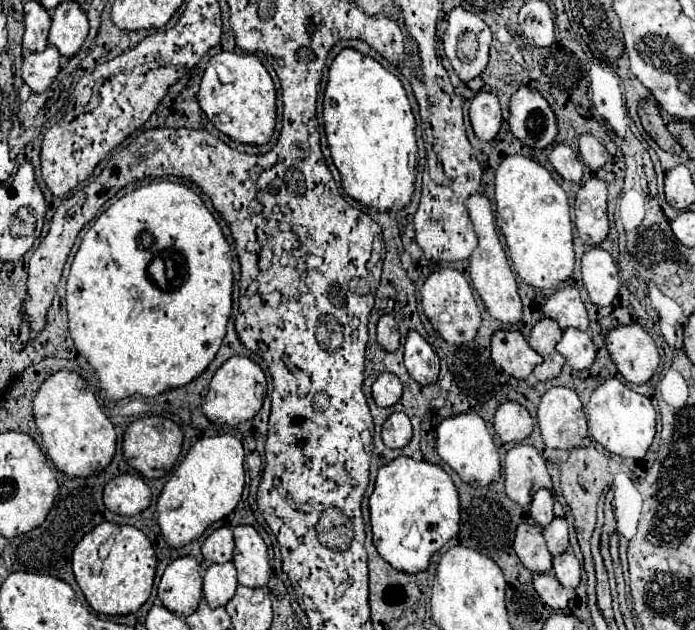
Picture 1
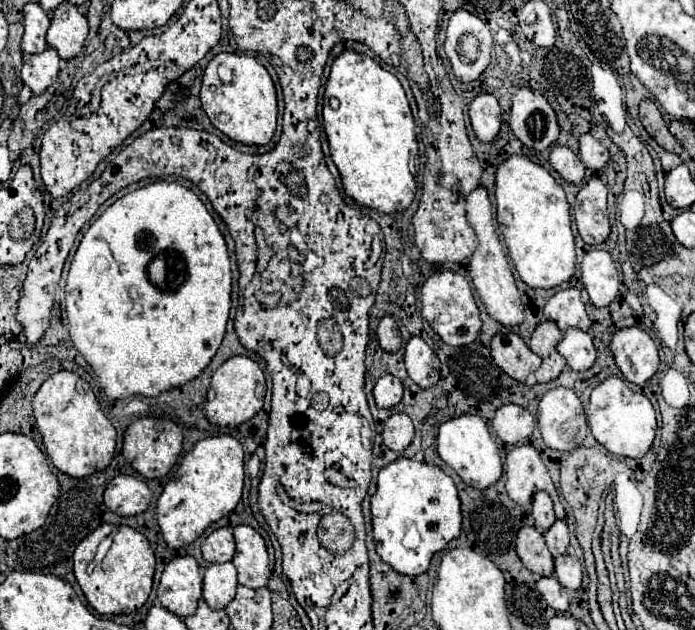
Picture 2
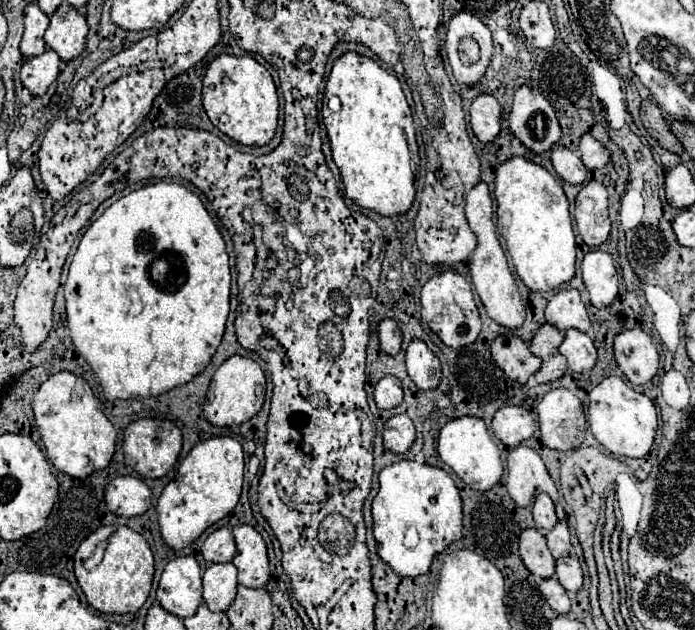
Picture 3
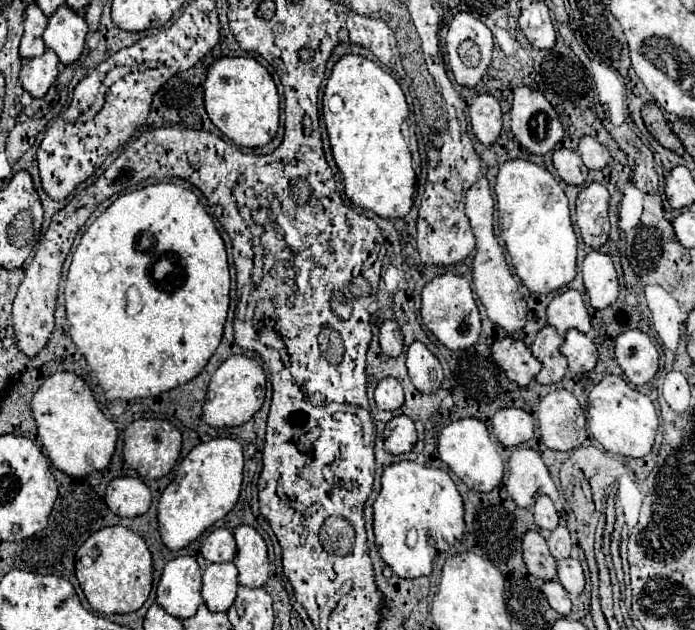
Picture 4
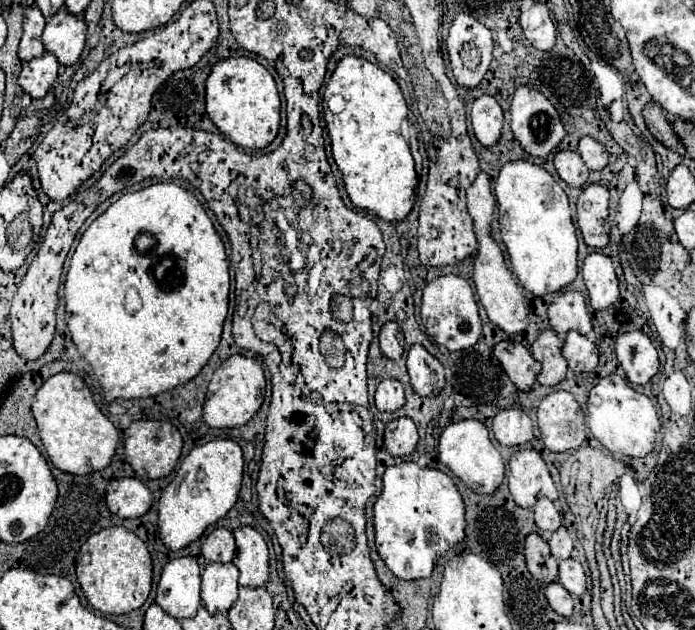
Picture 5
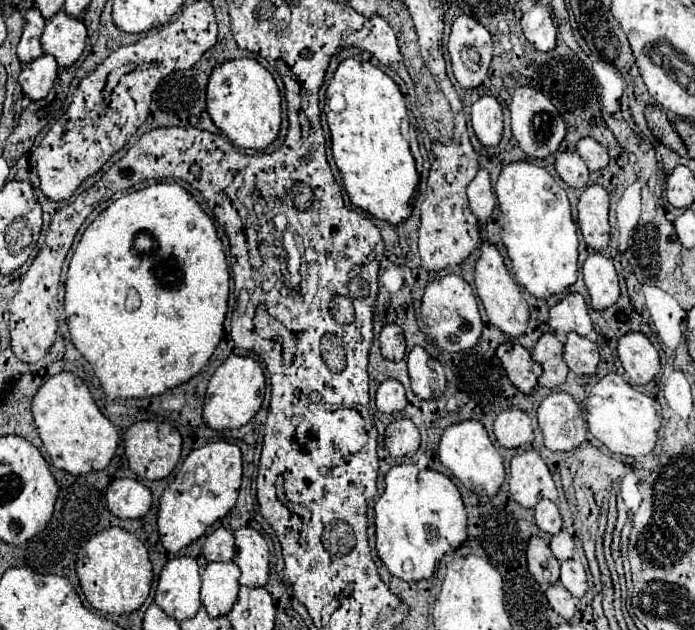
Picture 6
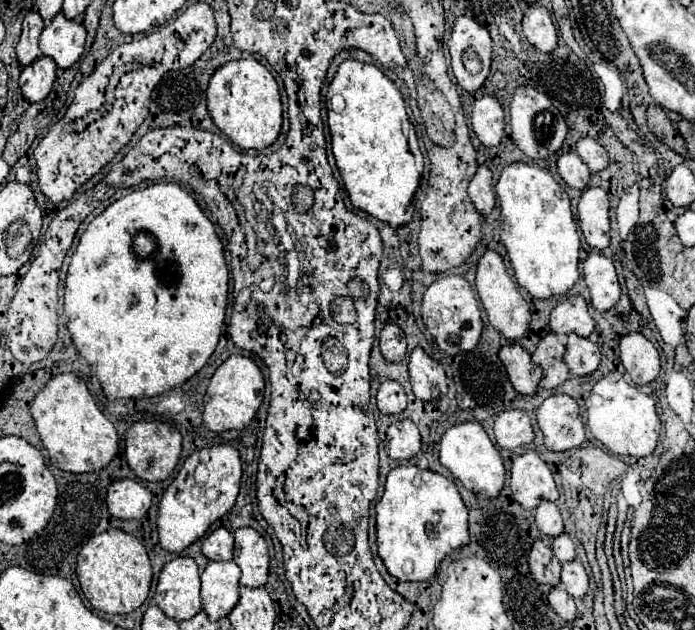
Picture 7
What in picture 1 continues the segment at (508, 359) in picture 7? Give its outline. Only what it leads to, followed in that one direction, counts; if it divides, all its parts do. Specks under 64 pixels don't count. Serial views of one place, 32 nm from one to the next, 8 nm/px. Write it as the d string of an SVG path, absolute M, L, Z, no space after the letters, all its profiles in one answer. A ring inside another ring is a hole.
M496 330L492 334L492 360L514 378L528 378L542 356L528 346L520 330Z

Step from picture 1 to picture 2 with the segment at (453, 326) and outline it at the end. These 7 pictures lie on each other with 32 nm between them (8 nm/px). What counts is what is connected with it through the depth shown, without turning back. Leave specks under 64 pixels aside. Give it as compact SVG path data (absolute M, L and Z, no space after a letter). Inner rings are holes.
M442 270L432 274L422 290L420 290L420 300L422 300L422 316L430 322L434 332L450 346L466 346L470 344L480 330L480 310L476 306L476 300L472 296L472 288L468 280L454 272L454 270Z

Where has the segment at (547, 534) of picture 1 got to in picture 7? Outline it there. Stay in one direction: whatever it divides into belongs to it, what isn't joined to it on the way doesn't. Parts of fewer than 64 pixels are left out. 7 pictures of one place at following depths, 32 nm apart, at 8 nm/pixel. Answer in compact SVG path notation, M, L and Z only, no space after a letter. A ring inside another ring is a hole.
M562 532L560 536L556 536L556 538L552 540L552 552L554 552L554 556L556 556L560 562L572 560L572 558L574 558L574 542L572 542L572 538L570 538L566 532Z

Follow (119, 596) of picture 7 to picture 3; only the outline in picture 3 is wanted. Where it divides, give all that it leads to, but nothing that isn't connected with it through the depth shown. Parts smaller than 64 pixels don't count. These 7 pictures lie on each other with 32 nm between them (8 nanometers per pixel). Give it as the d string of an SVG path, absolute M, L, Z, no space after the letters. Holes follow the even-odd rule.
M100 526L76 550L74 574L76 574L76 580L82 588L88 604L94 610L98 610L102 614L128 614L128 612L140 610L150 594L152 576L154 576L154 556L152 556L152 550L150 550L146 538L142 534L130 530L128 526L122 526L118 530L114 530L112 526ZM106 538L110 538L110 544L104 552L102 562L96 568L86 570L84 560L92 558L96 544L100 544Z

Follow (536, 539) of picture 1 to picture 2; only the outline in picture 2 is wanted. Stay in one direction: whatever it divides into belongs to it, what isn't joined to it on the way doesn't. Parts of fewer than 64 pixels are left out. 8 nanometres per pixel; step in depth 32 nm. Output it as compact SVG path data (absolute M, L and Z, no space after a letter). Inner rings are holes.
M522 526L518 530L516 552L522 564L536 576L550 576L554 572L554 558L548 552L544 536L536 526Z

